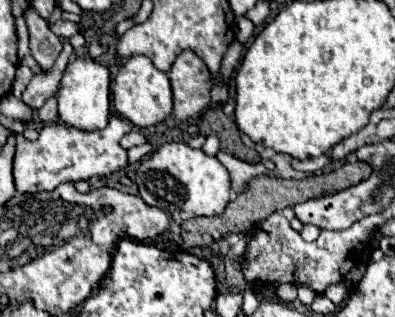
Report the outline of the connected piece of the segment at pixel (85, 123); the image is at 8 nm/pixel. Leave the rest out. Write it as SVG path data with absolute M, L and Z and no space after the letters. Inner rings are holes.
M75 58L67 66L67 72L61 78L61 86L57 92L59 120L87 132L105 128L109 122L109 84L111 76L103 64L91 58Z

